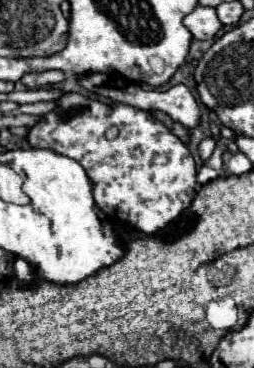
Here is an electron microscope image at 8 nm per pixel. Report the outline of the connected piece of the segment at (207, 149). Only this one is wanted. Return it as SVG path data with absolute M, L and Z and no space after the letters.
M211 136L205 138L200 144L199 144L199 155L203 161L206 161L210 158L211 154L213 153L216 145L216 139Z

